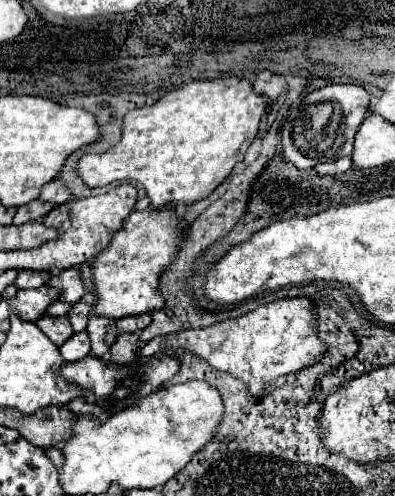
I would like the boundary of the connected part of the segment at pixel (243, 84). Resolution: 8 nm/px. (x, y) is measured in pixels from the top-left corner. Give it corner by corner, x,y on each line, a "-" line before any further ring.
225,77
215,81
191,81
169,93
157,103
141,109
133,109
125,117
123,139
105,153
87,153
77,165
79,177
89,187
105,187
113,181
131,181
145,187
151,207
159,209
167,203
189,205
205,199
213,193
223,179
227,179
237,163
245,159
247,149
257,139
261,119
269,113
269,101
265,95
253,91
253,83
247,79

